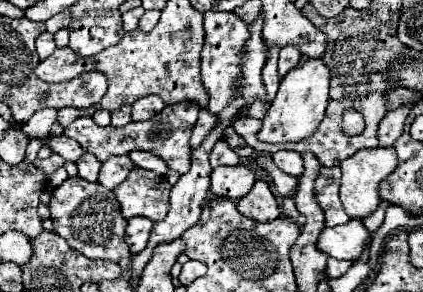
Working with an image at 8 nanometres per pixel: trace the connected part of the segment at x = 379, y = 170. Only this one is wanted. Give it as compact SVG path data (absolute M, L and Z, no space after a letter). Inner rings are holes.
M374 148L360 150L352 158L340 164L342 168L342 184L340 184L340 200L350 218L366 218L380 204L380 182L388 178L388 174L396 166L396 152L392 148Z

